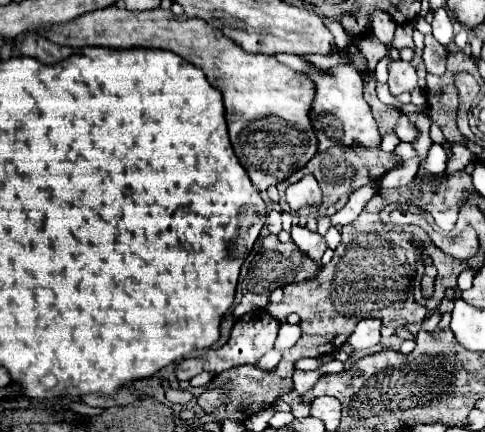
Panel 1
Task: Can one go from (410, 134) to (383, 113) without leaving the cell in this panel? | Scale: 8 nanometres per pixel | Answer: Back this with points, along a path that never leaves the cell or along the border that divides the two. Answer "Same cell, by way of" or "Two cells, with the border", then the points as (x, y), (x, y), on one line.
Two cells, with the border (394, 132), (395, 124), (397, 124), (397, 120), (399, 119), (400, 113)

